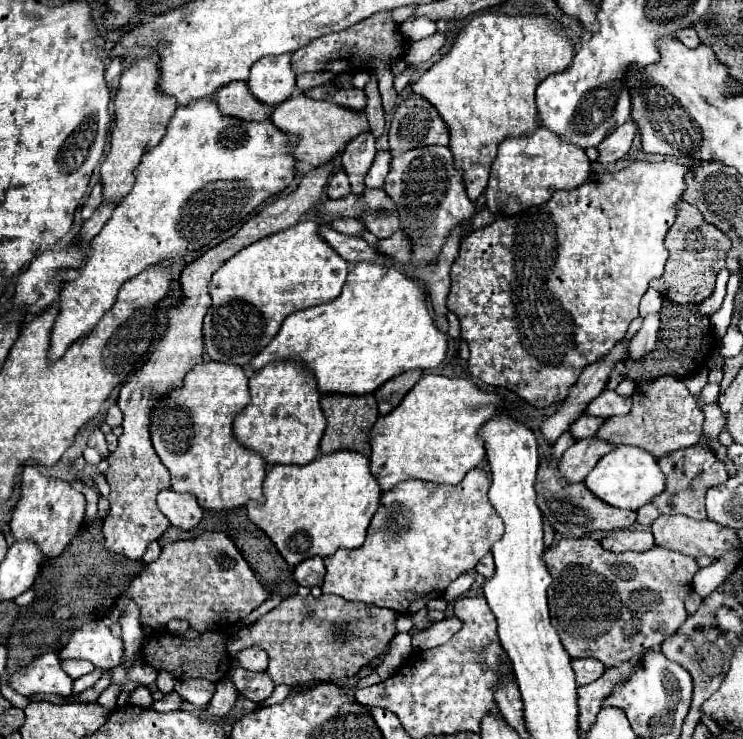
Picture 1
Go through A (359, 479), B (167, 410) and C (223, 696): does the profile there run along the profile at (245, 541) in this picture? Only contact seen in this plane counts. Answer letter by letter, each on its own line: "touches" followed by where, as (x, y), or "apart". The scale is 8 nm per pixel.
A: touches (268, 536)
B: touches (224, 509)
C: apart

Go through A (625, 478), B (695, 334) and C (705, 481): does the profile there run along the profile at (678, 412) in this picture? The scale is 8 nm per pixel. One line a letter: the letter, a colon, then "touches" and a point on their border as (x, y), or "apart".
A: touches (640, 447)
B: touches (661, 376)
C: touches (677, 450)

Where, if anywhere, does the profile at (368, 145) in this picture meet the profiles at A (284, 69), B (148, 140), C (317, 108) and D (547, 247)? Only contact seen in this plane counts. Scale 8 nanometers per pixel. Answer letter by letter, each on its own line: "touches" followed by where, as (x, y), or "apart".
A: apart
B: apart
C: touches (353, 138)
D: apart

